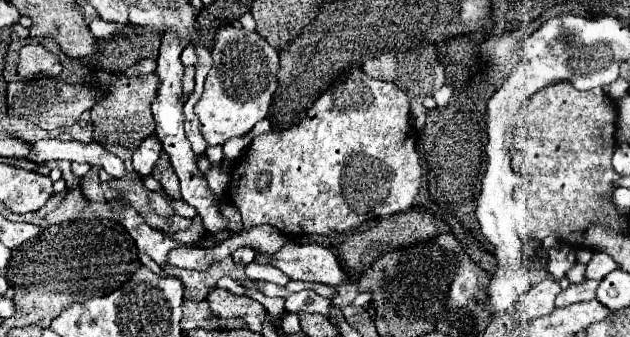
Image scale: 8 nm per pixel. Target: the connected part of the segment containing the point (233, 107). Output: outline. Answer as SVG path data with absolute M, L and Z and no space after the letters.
M238 26L218 28L212 58L214 66L208 72L204 94L194 108L200 120L200 132L208 146L224 144L230 138L244 136L254 128L256 122L266 118L272 94L278 86L276 72L280 68L278 52L256 32L246 32Z

